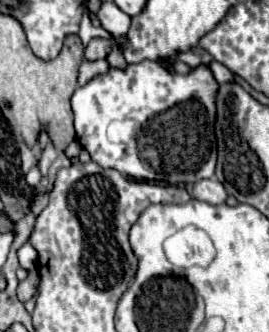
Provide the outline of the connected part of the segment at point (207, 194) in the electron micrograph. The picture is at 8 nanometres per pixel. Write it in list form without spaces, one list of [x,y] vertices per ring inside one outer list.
[[[201,179],[201,181],[197,181],[191,195],[195,199],[199,199],[199,201],[209,203],[209,205],[221,205],[227,199],[225,187],[217,179]]]

